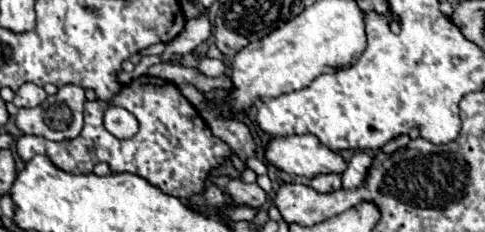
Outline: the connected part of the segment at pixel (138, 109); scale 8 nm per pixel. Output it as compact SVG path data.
M140 76L122 88L118 96L110 102L122 106L136 116L140 130L130 140L114 138L102 124L106 102L94 100L84 106L84 128L76 140L70 142L48 142L42 136L20 136L18 156L30 160L36 154L46 154L60 170L72 174L90 174L94 164L106 162L112 172L130 172L148 180L152 186L176 198L192 198L202 192L204 178L216 166L220 166L228 156L230 148L222 140L216 140L196 108L178 92L178 88L162 78Z

